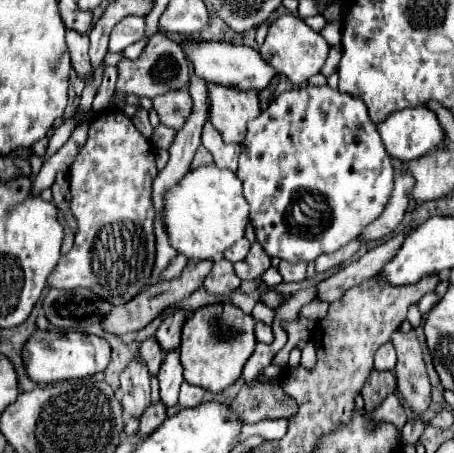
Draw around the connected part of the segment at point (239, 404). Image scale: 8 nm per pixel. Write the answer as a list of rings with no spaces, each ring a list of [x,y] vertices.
[[[254,380],[254,386],[242,386],[230,402],[230,410],[236,410],[244,422],[254,424],[266,418],[290,418],[298,406],[282,392],[280,384],[260,384]]]

